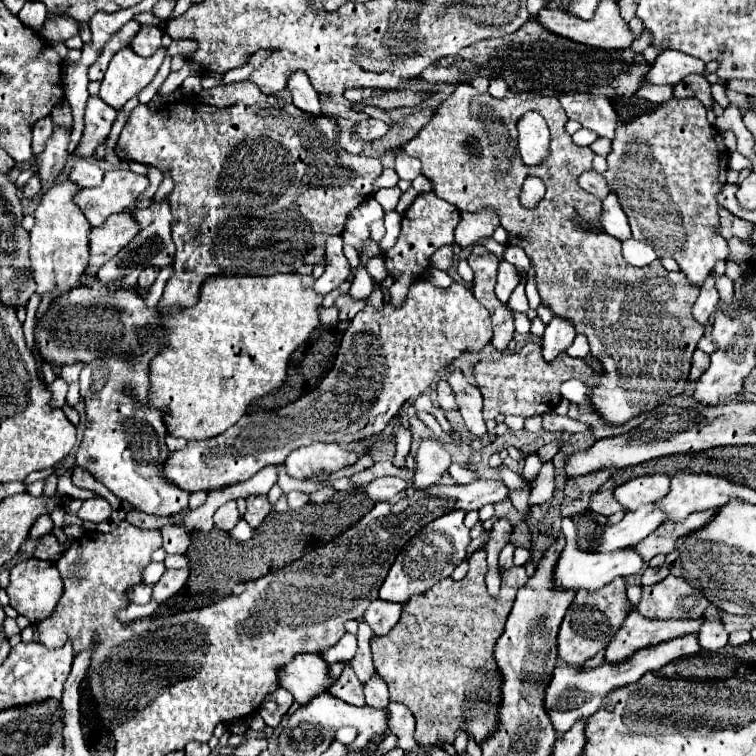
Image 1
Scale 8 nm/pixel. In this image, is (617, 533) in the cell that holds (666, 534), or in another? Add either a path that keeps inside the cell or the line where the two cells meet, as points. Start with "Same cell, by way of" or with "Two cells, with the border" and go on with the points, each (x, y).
Two cells, with the border (633, 547), (636, 547), (636, 544), (644, 540), (646, 536), (652, 534), (657, 527), (660, 527), (660, 524), (667, 521)

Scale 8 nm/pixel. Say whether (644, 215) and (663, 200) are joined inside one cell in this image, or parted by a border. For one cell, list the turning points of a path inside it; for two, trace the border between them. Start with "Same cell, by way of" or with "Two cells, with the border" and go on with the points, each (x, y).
Same cell, by way of (663, 209)

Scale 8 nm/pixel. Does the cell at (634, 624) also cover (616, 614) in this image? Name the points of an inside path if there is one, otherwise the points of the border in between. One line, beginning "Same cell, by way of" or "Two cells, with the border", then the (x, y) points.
Two cells, with the border (606, 651), (606, 648), (611, 644), (612, 638), (615, 638), (616, 632), (620, 631), (624, 620), (634, 609)

